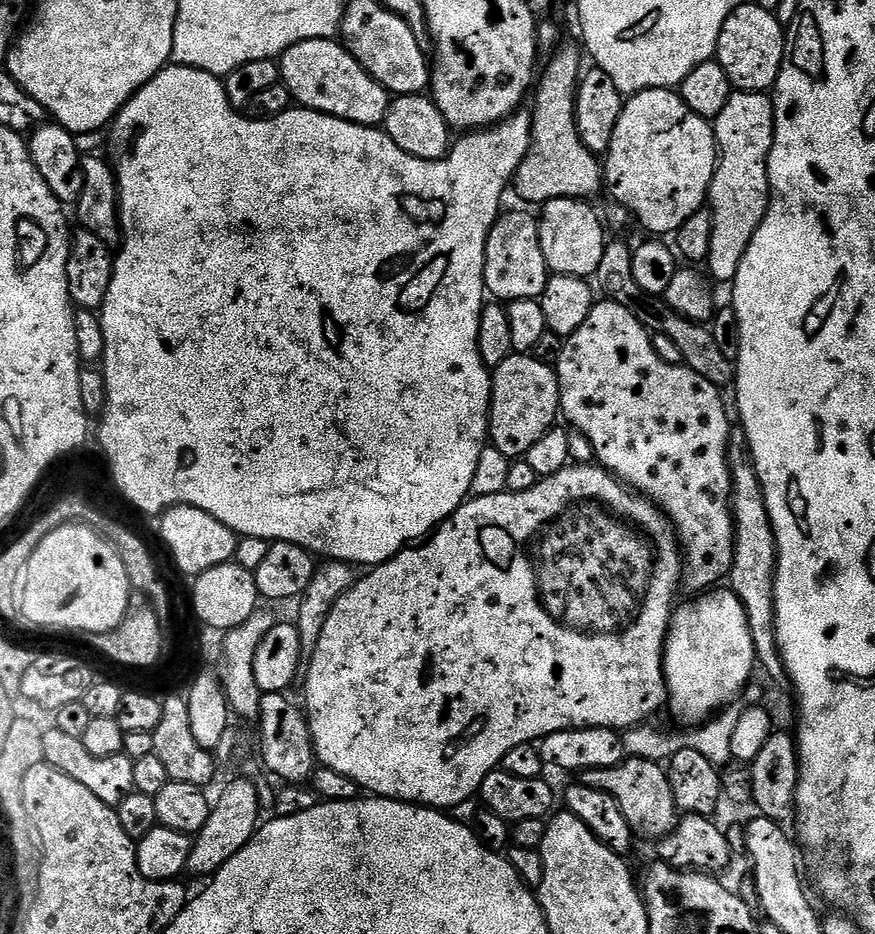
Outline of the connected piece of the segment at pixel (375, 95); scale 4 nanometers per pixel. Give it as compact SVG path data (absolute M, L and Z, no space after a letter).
M335 39L298 42L279 57L282 82L299 107L313 108L368 128L383 125L388 109L388 93L373 76Z

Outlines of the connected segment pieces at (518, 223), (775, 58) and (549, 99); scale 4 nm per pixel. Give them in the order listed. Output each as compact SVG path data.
M508 212L497 216L486 242L484 287L489 297L500 302L534 300L544 293L550 269L542 254L540 225L528 212Z
M746 2L738 6L738 10L730 14L730 18L726 18L714 59L722 66L722 70L726 70L726 78L730 78L735 91L767 93L775 89L784 61L785 43L786 28L778 22L776 14L770 10L762 10L762 6L754 2Z
M561 43L551 53L544 74L539 75L534 88L536 101L530 105L532 114L532 137L528 152L516 168L511 187L516 196L528 204L543 206L551 200L591 201L606 184L602 160L582 142L576 125L576 86L580 83L581 49L572 44Z

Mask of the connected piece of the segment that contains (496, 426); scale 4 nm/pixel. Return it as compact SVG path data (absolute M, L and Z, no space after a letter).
M513 354L494 369L491 377L492 407L488 410L491 447L509 458L527 457L530 446L551 430L561 415L560 382L555 367L543 364L532 354Z

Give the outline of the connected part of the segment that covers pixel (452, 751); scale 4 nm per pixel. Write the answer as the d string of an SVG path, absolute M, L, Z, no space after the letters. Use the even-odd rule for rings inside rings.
M595 463L575 464L573 467L569 466L563 468L558 474L543 477L536 485L530 486L530 490L522 490L521 492L509 492L505 490L498 494L490 494L489 496L472 496L460 505L459 510L454 513L449 520L445 520L439 528L431 533L430 539L427 542L420 542L415 546L409 546L405 548L404 551L399 552L398 555L391 556L384 564L375 565L371 570L365 572L368 573L366 573L365 576L363 573L363 575L357 579L356 583L352 585L352 588L346 590L346 594L342 594L342 598L338 598L338 602L334 602L334 606L326 618L326 626L318 638L318 646L312 655L308 677L302 683L302 689L304 689L305 704L303 704L303 707L306 709L308 729L312 735L312 745L316 748L317 761L319 761L323 767L329 768L330 770L338 770L338 774L346 774L346 778L350 778L365 793L371 794L373 797L383 798L385 800L402 800L410 804L423 804L425 808L456 810L452 808L458 807L459 804L466 803L471 796L473 799L473 797L479 793L484 779L487 778L491 772L497 771L497 769L501 767L503 760L516 746L539 742L543 740L545 736L549 736L555 732L561 732L567 728L614 728L617 730L639 728L645 722L651 721L648 719L650 719L659 708L663 709L665 707L668 699L668 682L664 678L664 649L668 642L668 630L672 626L674 605L677 603L676 587L681 587L682 584L682 552L678 547L678 535L671 520L660 511L656 504L644 496L637 494L632 488L622 484L615 476L609 474L606 469L597 466ZM580 491L590 491L590 520L584 520L584 528L554 528L554 516L559 507L561 507L568 498L572 498ZM543 599L548 604L573 603L572 608L574 611L584 611L588 616L595 614L596 604L640 605L636 608L636 621L634 621L624 633L604 632L601 636L587 636L584 632L571 632L570 629L563 628L563 626L548 613L548 608L544 605Z

